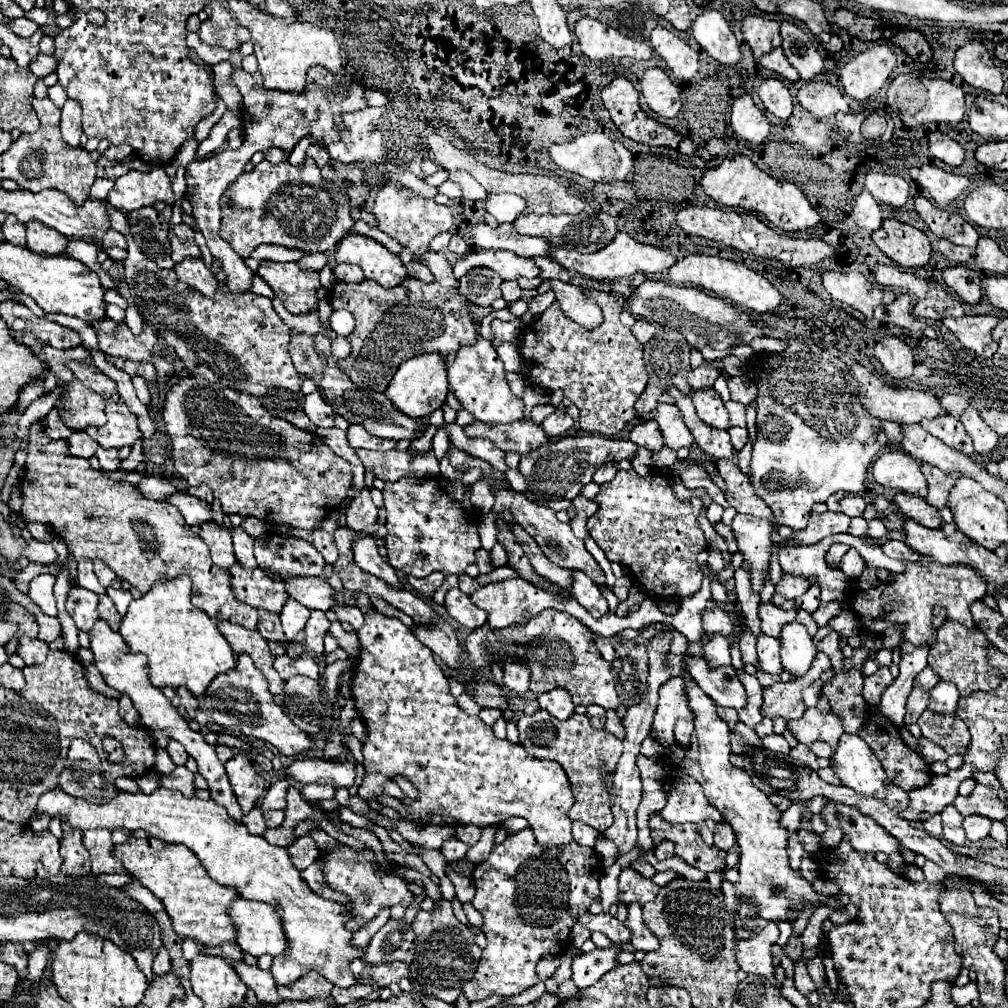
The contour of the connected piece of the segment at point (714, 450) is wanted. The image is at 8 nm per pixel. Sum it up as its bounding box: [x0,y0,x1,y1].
[666,387,738,465]

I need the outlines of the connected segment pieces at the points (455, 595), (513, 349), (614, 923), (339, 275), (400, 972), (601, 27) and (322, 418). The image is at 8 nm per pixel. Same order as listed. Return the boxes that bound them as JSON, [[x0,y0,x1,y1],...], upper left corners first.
[[444,587,486,629],[498,343,524,373],[578,913,630,943],[334,265,364,283],[364,961,408,987],[574,17,646,59],[304,391,334,427]]

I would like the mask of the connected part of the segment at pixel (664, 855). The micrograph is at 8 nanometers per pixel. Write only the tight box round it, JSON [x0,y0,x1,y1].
[654,839,674,861]

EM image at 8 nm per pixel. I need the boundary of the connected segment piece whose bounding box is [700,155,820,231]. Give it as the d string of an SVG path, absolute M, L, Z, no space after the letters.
M744 155L726 157L720 167L708 169L700 183L706 195L710 195L716 203L726 207L740 207L744 211L764 213L768 221L772 221L776 227L784 231L806 231L820 223L818 211L810 205L806 195L794 183L772 179Z

